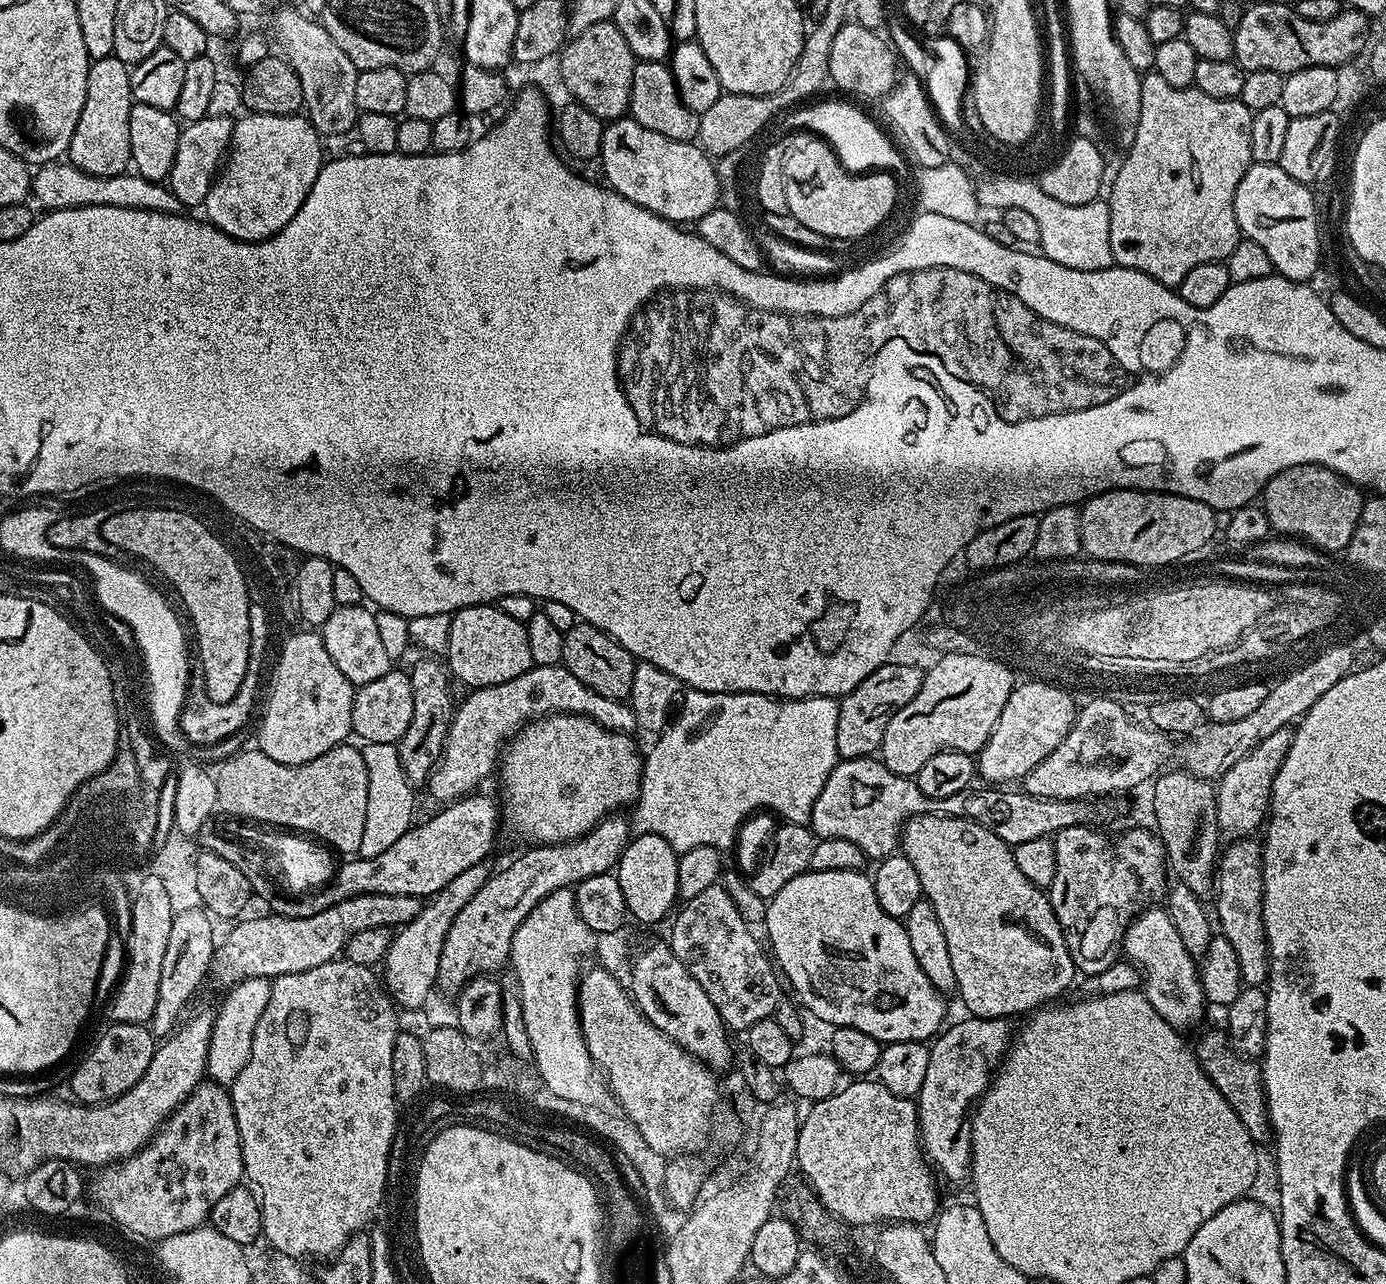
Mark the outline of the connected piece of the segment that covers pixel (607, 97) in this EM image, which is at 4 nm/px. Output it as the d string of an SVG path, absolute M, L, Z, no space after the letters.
M611 20L594 22L594 26L575 33L559 53L559 60L560 80L575 103L586 106L590 114L605 122L621 119L628 112L632 67L638 61L630 46L626 46L622 30Z

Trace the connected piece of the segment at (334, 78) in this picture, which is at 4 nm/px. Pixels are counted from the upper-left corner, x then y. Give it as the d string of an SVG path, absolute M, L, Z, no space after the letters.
M299 7L280 8L276 12L276 32L284 43L282 52L292 69L302 82L304 98L303 111L320 133L321 137L344 136L356 127L358 109L354 102L354 82L358 69L350 58L346 58L346 50L330 38L323 23L311 15L305 14Z

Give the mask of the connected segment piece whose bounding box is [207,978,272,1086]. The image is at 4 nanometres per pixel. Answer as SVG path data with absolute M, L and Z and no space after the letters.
M246 979L227 993L229 996L225 998L224 1005L218 1008L210 1038L207 1071L207 1075L215 1083L231 1086L238 1078L242 1066L246 1066L250 1058L250 1046L254 1042L254 1026L258 1026L258 1018L262 1018L266 1002L270 1002L271 989L271 983L267 979Z

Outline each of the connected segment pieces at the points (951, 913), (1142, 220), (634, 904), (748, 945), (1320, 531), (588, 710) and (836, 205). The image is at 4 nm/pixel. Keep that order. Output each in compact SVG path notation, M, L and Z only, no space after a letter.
M929 814L927 816L914 816L904 826L902 833L902 852L910 862L914 862L914 870L918 870L918 882L922 882L923 899L934 906L938 914L938 922L942 922L942 934L946 934L946 946L950 950L950 963L954 966L956 979L955 991L960 992L960 1000L969 1008L973 1017L982 1020L1002 1020L1013 1018L1019 1012L1029 1013L1039 1009L1049 1002L1055 1001L1072 984L1072 979L1078 976L1074 962L1068 953L1064 935L1060 929L1058 918L1052 909L1052 901L1046 895L1045 889L1034 886L1022 870L1018 870L1015 851L1002 838L998 838L989 828L983 828L977 820L969 820L967 816L946 816L943 814Z
M1154 70L1147 73L1141 79L1142 86L1142 110L1138 118L1138 126L1134 134L1134 142L1131 148L1127 149L1124 161L1120 164L1120 169L1116 172L1116 177L1111 177L1112 193L1106 196L1106 203L1110 210L1110 250L1113 261L1119 267L1138 270L1158 282L1162 282L1166 287L1175 289L1194 270L1194 266L1202 266L1202 262L1224 262L1227 261L1230 250L1242 238L1242 233L1236 215L1234 214L1234 194L1238 190L1238 182L1246 174L1246 170L1252 167L1254 161L1250 150L1250 122L1252 121L1252 111L1243 102L1238 100L1227 100L1226 98L1210 98L1210 94L1202 94L1202 90L1196 87L1175 88L1166 82Z
M641 832L629 839L615 866L614 875L618 878L618 886L622 886L628 915L633 921L641 920L644 924L656 924L659 920L669 919L670 913L677 907L680 895L678 890L679 861L679 855L670 846L670 842L666 842L666 838L658 838L658 834Z
M718 882L714 886L709 886L707 890L702 890L702 894L694 894L694 898L690 898L683 907L675 913L676 921L674 921L675 916L671 921L673 924L670 947L674 950L674 954L678 954L678 958L686 966L686 970L690 970L690 974L696 979L698 986L702 986L702 990L706 990L706 994L710 994L710 1002L714 1002L724 1023L733 1033L743 1033L750 1026L754 1026L754 1022L769 1019L782 999L776 976L778 972L765 945L763 943L760 945L756 941L756 936L752 933L755 931L744 920L724 884Z
M1303 464L1290 470L1282 470L1282 474L1270 478L1262 493L1262 507L1272 524L1273 533L1281 537L1299 538L1325 554L1343 553L1347 549L1359 515L1362 514L1364 502L1365 497L1357 485L1351 484L1337 472L1331 472L1330 469L1317 464Z
M560 664L541 668L534 666L526 670L526 674L518 674L518 678L510 678L510 682L478 688L467 694L469 696L461 704L459 701L458 707L453 711L444 753L426 781L426 789L440 806L447 806L475 793L479 789L476 787L491 772L493 775L497 771L502 755L502 742L511 740L524 725L540 720L543 716L588 716L611 732L625 734L635 733L638 728L631 703L594 694L590 686L582 686L582 682L578 682L578 678L574 678L569 669Z
M793 136L796 137L782 148L788 215L798 218L802 226L818 230L818 234L845 242L855 242L881 227L896 204L897 180L888 171L874 178L856 175L844 168L834 153L814 137Z

